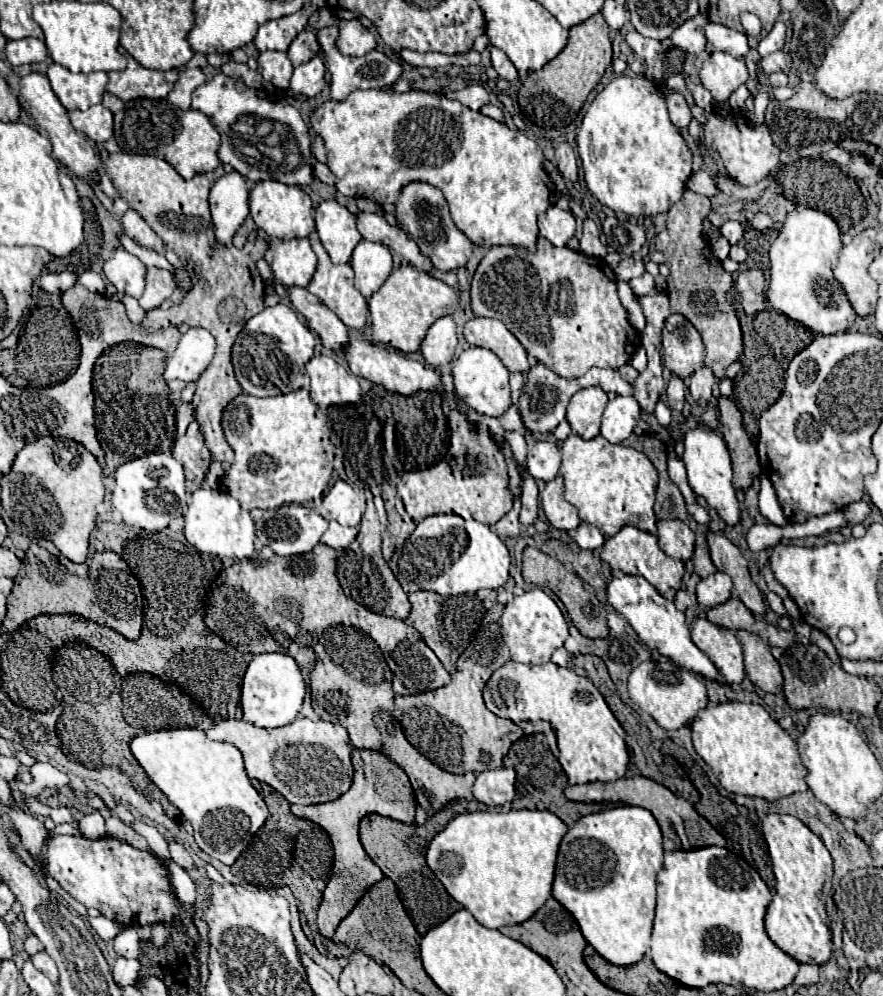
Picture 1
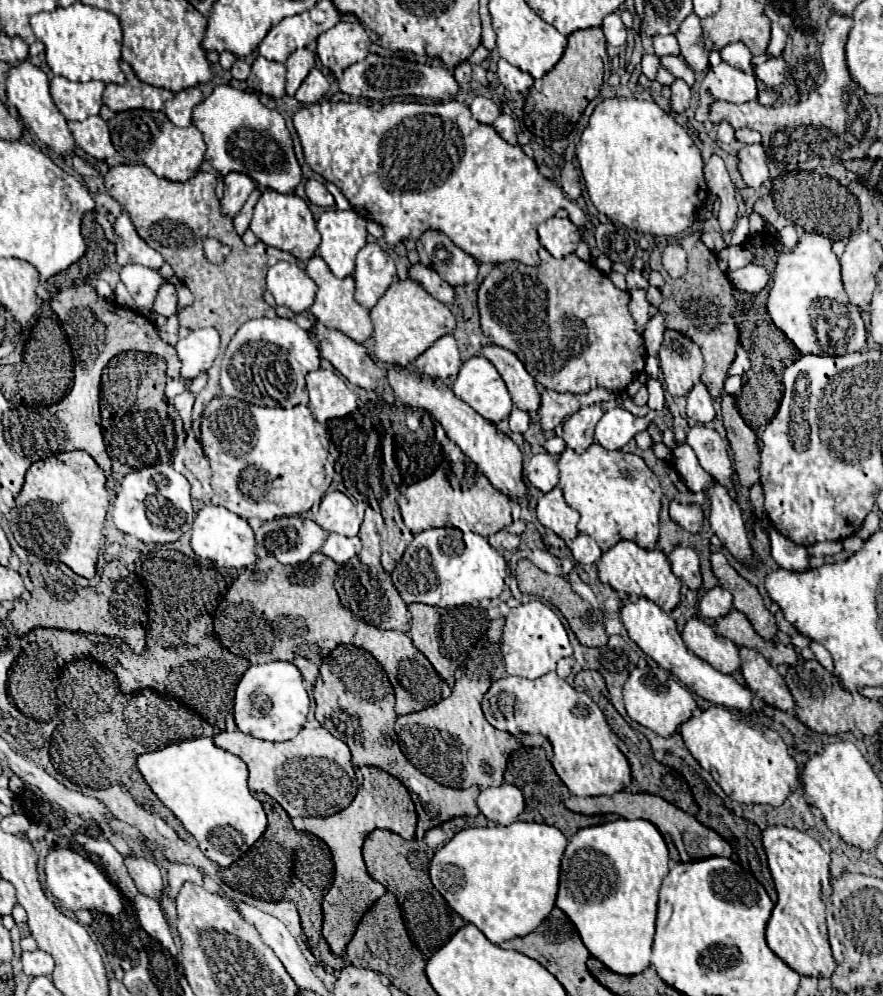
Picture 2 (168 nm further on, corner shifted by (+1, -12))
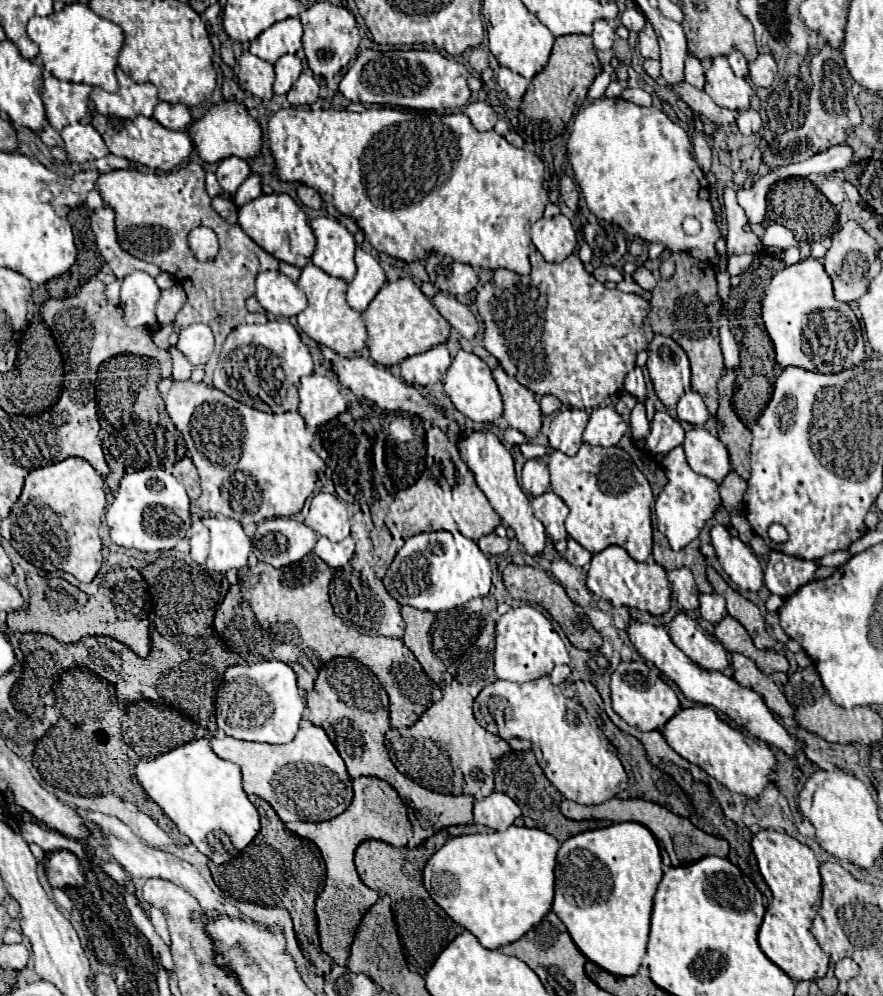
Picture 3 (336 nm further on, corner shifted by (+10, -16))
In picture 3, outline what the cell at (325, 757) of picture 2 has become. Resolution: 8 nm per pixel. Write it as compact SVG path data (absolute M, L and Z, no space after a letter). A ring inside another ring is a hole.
M307 718L301 720L299 732L289 744L273 746L245 742L217 732L211 738L211 748L219 758L241 766L243 790L248 796L255 795L267 800L283 822L331 820L351 804L351 776L347 774L343 758L323 728L313 726Z

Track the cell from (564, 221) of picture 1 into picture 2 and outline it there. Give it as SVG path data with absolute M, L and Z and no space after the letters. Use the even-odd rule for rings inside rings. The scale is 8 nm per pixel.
M548 218L538 226L538 236L542 246L554 256L564 258L568 254L574 254L578 242L580 242L580 230L570 218Z

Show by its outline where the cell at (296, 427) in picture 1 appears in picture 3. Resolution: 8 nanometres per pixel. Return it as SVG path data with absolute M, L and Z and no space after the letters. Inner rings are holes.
M191 380L173 382L173 388L165 396L165 406L173 424L183 434L189 454L201 476L203 494L197 498L197 506L201 510L255 524L267 518L289 518L301 512L307 496L311 496L317 488L317 466L323 464L323 460L311 448L311 434L307 432L305 420L299 412L265 414L237 400L231 400L227 394L213 386L203 386L201 382L193 384Z

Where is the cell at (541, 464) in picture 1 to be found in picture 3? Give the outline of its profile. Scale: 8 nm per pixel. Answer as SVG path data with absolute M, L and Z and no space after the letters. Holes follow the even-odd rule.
M527 460L523 466L523 488L533 496L545 494L549 490L549 468L543 460Z

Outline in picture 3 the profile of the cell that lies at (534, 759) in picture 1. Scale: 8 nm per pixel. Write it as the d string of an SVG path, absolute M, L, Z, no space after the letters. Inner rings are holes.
M509 752L505 754L499 764L497 764L497 772L495 772L495 790L503 792L507 796L511 796L523 810L525 816L531 816L535 820L535 826L539 830L549 832L551 836L555 836L559 842L565 842L569 836L575 836L579 832L585 830L595 830L595 828L605 828L612 824L608 820L582 820L575 821L565 818L559 812L559 804L561 804L561 792L543 776L541 766L535 760L535 754L529 752Z

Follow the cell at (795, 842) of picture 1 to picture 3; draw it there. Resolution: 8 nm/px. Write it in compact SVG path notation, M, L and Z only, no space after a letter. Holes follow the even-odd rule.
M759 830L753 836L753 854L759 870L773 892L773 900L767 906L765 918L759 930L759 946L765 956L775 962L793 980L819 980L827 972L829 956L821 950L819 942L809 932L821 899L821 864L811 848L777 830Z

